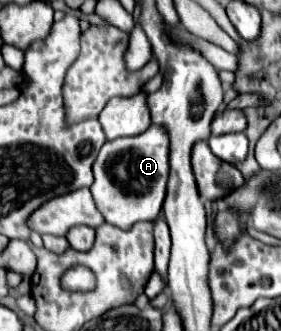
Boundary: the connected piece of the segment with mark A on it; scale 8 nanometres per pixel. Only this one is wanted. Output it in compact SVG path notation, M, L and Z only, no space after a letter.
M151 124L143 134L105 142L93 162L95 182L91 194L105 222L127 230L135 222L155 220L165 200L169 180L169 134L165 126Z

